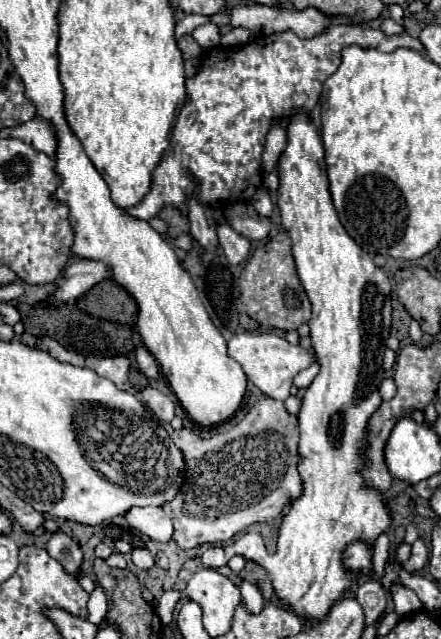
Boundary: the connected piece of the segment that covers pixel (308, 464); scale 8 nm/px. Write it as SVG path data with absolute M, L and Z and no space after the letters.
M299 113L291 119L291 125L287 127L287 135L289 135L289 143L287 143L287 149L285 153L281 155L279 159L279 189L277 189L277 205L281 209L281 223L287 231L287 235L291 237L293 241L293 257L295 257L295 263L297 263L297 273L299 273L299 279L301 279L301 285L305 287L307 291L307 297L313 305L313 317L309 321L309 329L311 329L311 343L313 343L313 349L315 349L315 357L321 365L321 371L319 375L313 379L313 383L305 389L303 393L303 401L301 401L301 411L297 415L299 419L299 431L301 431L301 439L299 439L299 475L303 477L303 493L301 497L293 499L291 505L289 505L289 511L284 516L280 531L279 531L279 543L277 543L277 553L275 555L267 555L255 563L263 565L267 569L267 573L271 575L271 581L273 581L273 587L275 587L275 593L277 597L281 597L283 603L287 603L297 615L305 615L307 619L315 621L315 619L325 619L331 605L343 595L343 591L351 585L351 579L353 577L359 577L355 573L349 573L347 569L343 569L341 565L341 549L351 543L351 541L357 541L357 539L365 539L369 543L375 541L375 537L379 533L383 533L389 525L391 525L391 511L389 511L389 505L383 497L383 493L375 487L369 487L363 479L363 469L367 465L367 439L369 439L369 419L371 415L377 411L377 407L383 403L381 395L379 395L379 383L383 381L383 353L387 349L387 339L391 335L391 285L389 285L389 279L387 275L383 273L383 269L379 269L371 255L367 251L363 251L349 235L347 231L343 229L339 217L337 217L337 211L335 211L335 205L333 205L333 199L331 199L331 191L329 191L329 177L327 177L327 165L325 165L325 153L323 153L323 143L321 143L321 137L317 135L317 129L311 125L307 113Z

